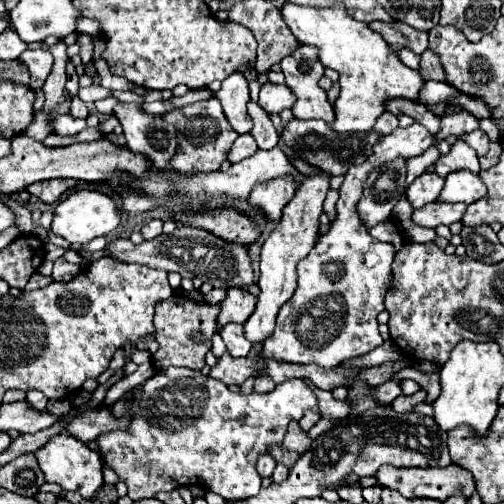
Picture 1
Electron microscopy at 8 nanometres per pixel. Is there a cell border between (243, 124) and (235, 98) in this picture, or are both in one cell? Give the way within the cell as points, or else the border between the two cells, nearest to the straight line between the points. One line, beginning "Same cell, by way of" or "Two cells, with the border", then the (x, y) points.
Same cell, by way of (237, 112)

